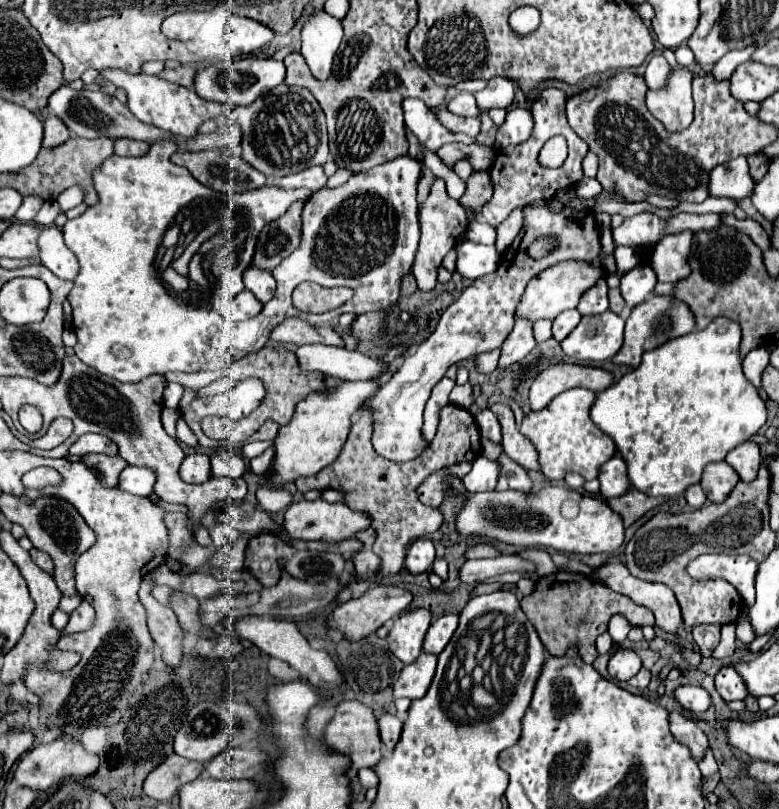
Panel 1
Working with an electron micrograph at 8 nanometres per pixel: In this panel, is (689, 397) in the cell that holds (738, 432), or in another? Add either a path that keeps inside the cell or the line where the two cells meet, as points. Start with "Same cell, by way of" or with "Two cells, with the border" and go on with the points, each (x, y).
Same cell, by way of (736, 426)

